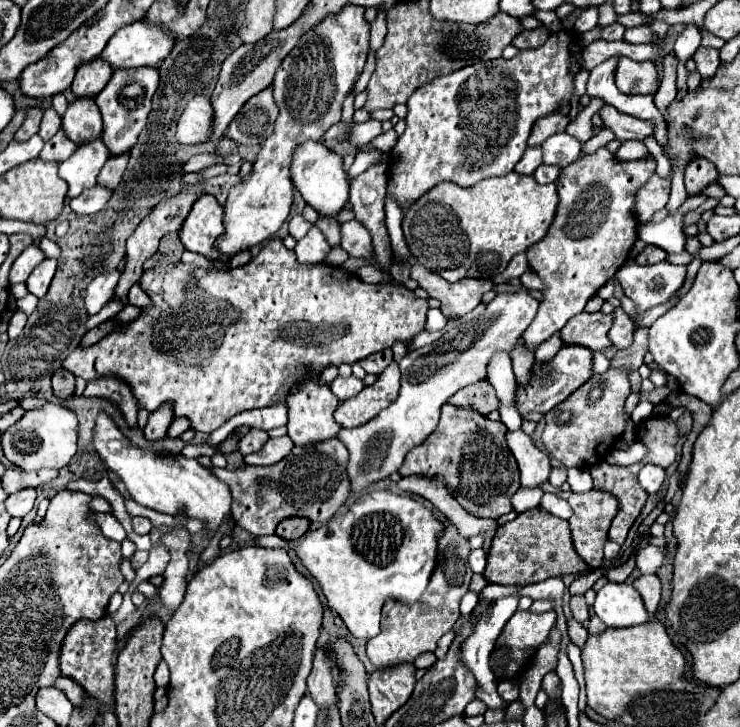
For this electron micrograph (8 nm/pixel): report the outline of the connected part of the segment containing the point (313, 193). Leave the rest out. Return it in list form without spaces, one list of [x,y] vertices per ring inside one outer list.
[[[311,141],[309,145],[299,145],[297,153],[293,155],[291,175],[293,175],[295,187],[303,195],[305,203],[309,207],[317,209],[319,217],[337,217],[337,213],[349,201],[349,179],[347,179],[347,173],[343,171],[343,159],[341,159],[341,155],[323,147],[321,143]]]

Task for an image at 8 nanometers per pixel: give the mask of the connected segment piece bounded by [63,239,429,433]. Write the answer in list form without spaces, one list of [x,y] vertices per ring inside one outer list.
[[[271,239],[261,251],[259,255],[251,257],[249,263],[245,263],[243,267],[237,269],[229,269],[229,267],[213,267],[213,269],[201,269],[197,265],[191,263],[167,263],[167,261],[159,261],[157,267],[143,271],[141,279],[141,289],[149,295],[149,299],[153,301],[151,307],[143,307],[139,317],[127,325],[121,325],[119,329],[111,331],[107,337],[103,337],[97,345],[87,347],[87,349],[75,349],[65,361],[63,367],[69,369],[71,373],[75,373],[77,377],[83,377],[85,381],[93,381],[97,377],[119,377],[121,381],[125,381],[131,387],[133,397],[137,399],[139,409],[147,409],[149,413],[153,413],[155,409],[159,409],[165,403],[173,405],[173,417],[185,417],[191,423],[193,431],[201,431],[201,433],[211,433],[215,431],[221,423],[225,423],[233,413],[241,413],[253,407],[265,407],[265,405],[275,405],[275,401],[257,401],[257,399],[281,399],[285,401],[291,387],[297,385],[305,375],[311,373],[321,373],[327,365],[335,365],[339,367],[341,363],[357,363],[363,357],[371,355],[371,353],[379,353],[383,349],[391,349],[395,341],[403,341],[409,343],[417,333],[425,331],[425,323],[427,323],[427,311],[429,305],[425,299],[415,297],[413,291],[409,291],[403,285],[397,283],[379,283],[379,285],[367,285],[363,283],[355,273],[345,271],[343,267],[331,267],[331,265],[301,265],[295,259],[295,253],[289,251],[281,239]]]

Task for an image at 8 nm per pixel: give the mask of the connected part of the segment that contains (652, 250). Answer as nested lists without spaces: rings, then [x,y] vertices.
[[[645,245],[645,249],[635,257],[639,265],[653,265],[653,263],[659,263],[667,257],[667,253],[655,245]]]

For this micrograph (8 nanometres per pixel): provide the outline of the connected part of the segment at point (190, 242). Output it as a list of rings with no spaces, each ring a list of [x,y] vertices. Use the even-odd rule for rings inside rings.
[[[209,195],[199,197],[189,213],[189,217],[185,219],[185,225],[179,231],[179,237],[185,245],[185,249],[199,253],[203,257],[207,257],[213,263],[229,263],[229,257],[221,257],[221,253],[217,251],[215,243],[217,237],[221,237],[225,233],[223,227],[223,207],[217,205],[217,201]]]

